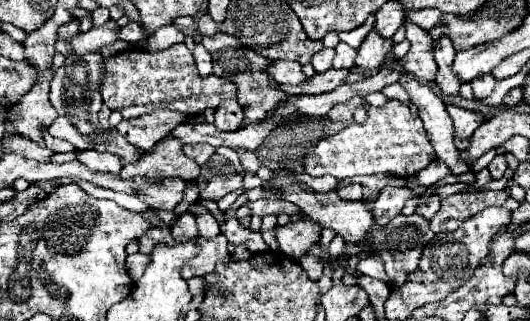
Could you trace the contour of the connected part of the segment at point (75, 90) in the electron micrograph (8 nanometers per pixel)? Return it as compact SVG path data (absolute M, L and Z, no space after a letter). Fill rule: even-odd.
M87 53L85 57L67 57L65 65L55 71L55 77L51 81L51 105L57 109L59 117L49 127L49 135L69 141L75 149L93 149L99 153L113 153L121 157L121 165L135 163L143 157L139 147L131 145L121 133L115 133L111 129L103 129L97 121L97 113L101 109L101 63L105 59L99 53Z

